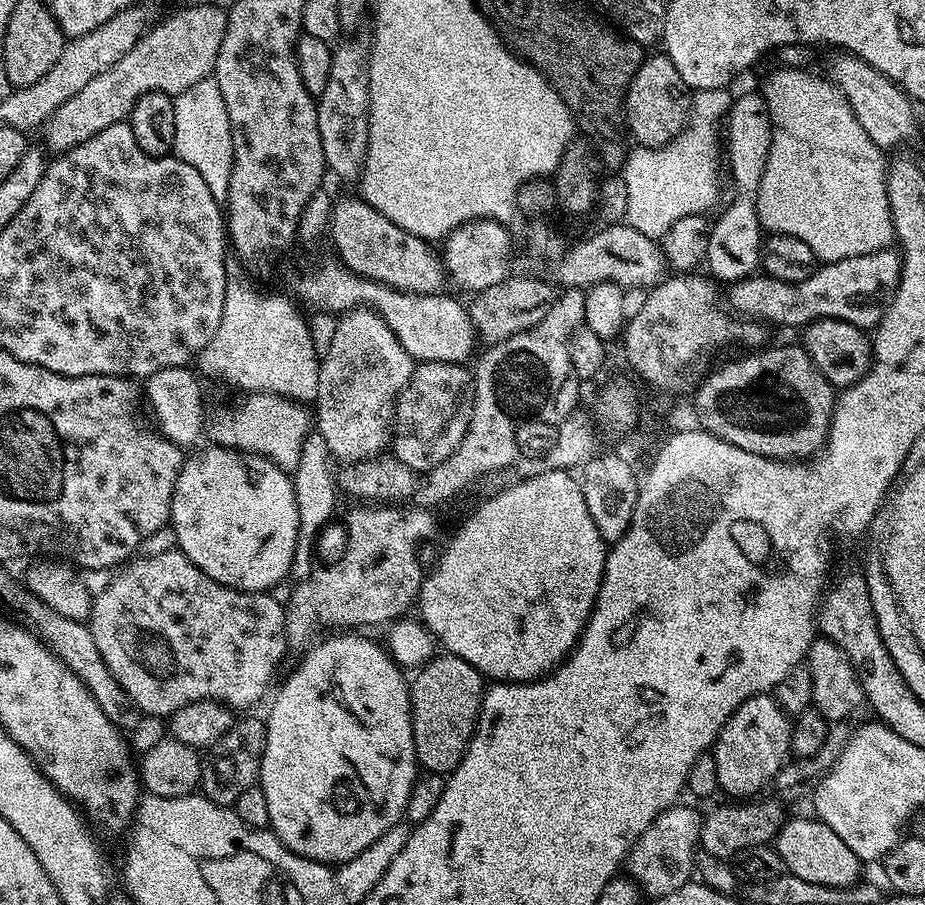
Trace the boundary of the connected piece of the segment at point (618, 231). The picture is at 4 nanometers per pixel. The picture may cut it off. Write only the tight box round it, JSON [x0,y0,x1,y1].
[551,222,666,290]

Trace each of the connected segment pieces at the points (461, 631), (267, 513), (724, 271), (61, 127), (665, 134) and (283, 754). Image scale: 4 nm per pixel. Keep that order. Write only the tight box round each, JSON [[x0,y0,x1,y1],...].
[[418,471,606,682],[170,447,300,592],[705,93,772,284],[42,4,227,153],[622,54,692,148],[258,634,418,866]]

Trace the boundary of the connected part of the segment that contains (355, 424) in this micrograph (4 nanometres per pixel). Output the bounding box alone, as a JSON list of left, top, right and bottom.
[314,307,414,466]

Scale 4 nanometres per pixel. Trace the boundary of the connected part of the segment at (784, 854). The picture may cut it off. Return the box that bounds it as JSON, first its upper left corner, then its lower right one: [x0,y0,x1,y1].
[774,816,862,888]

